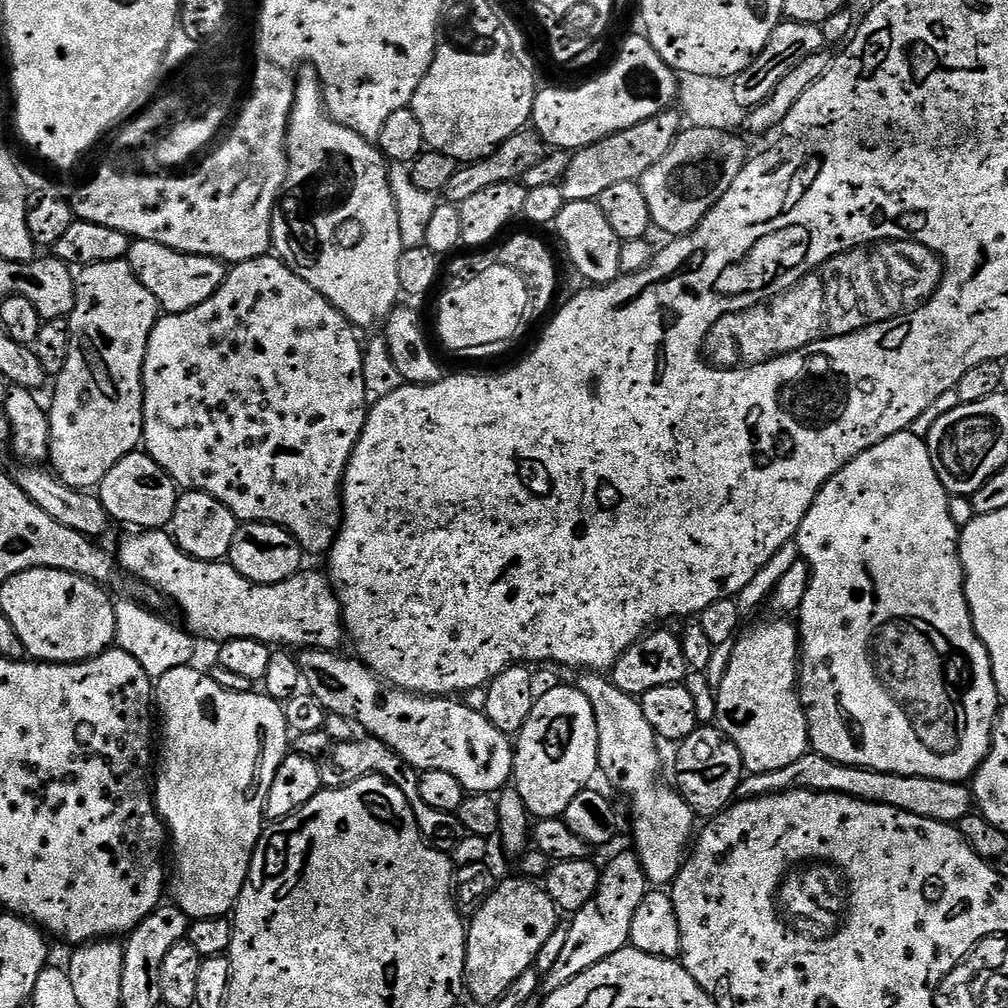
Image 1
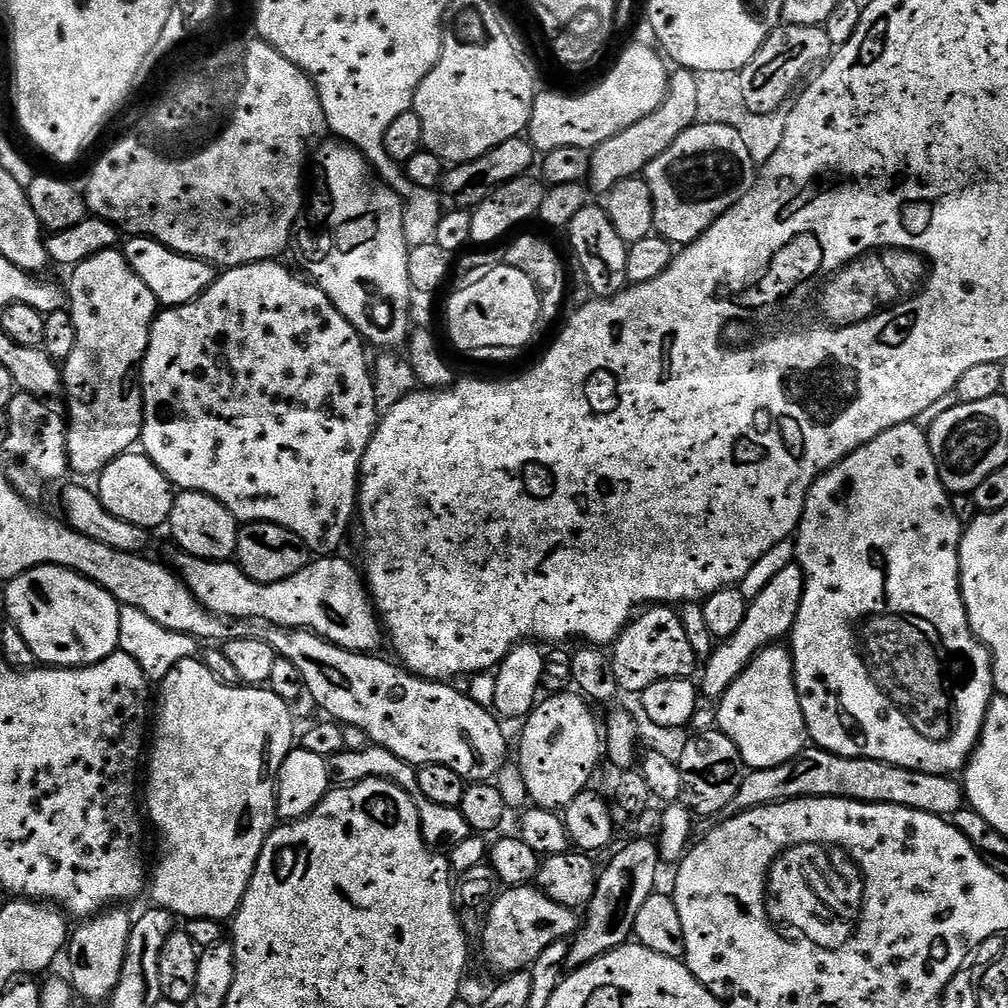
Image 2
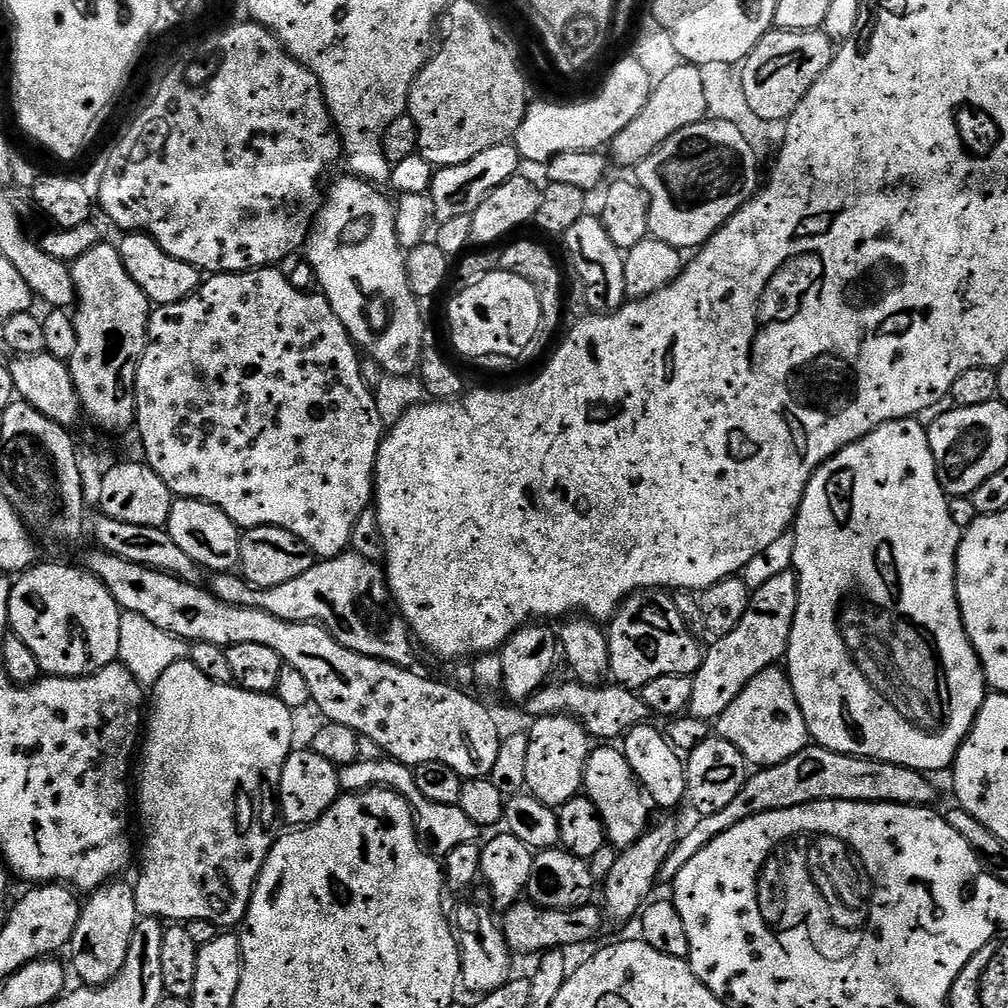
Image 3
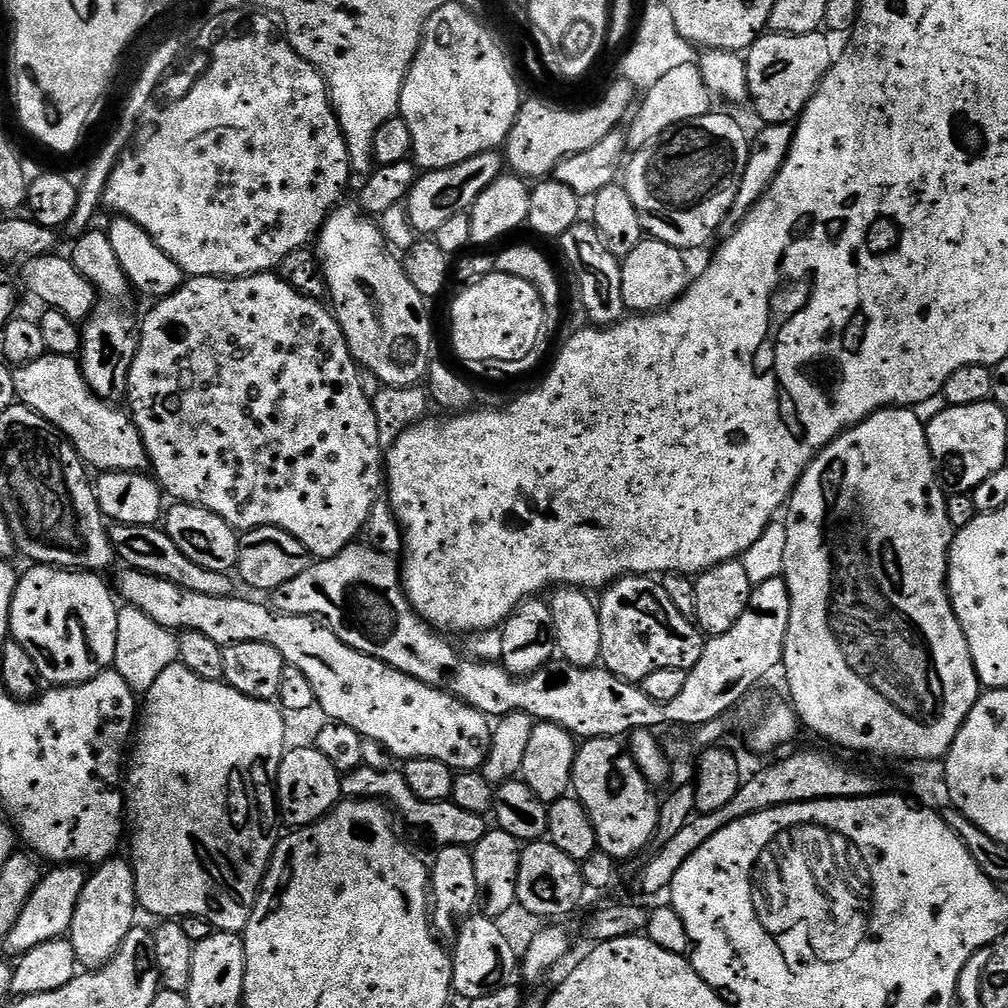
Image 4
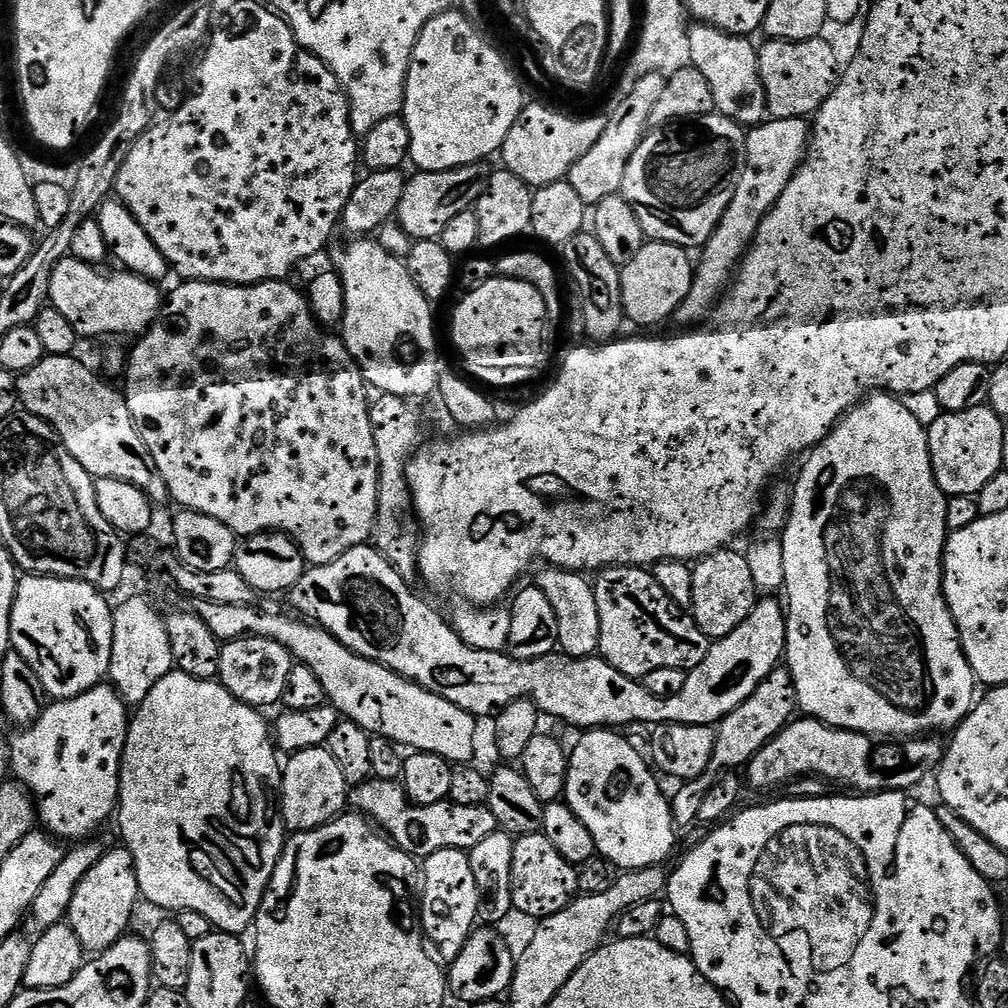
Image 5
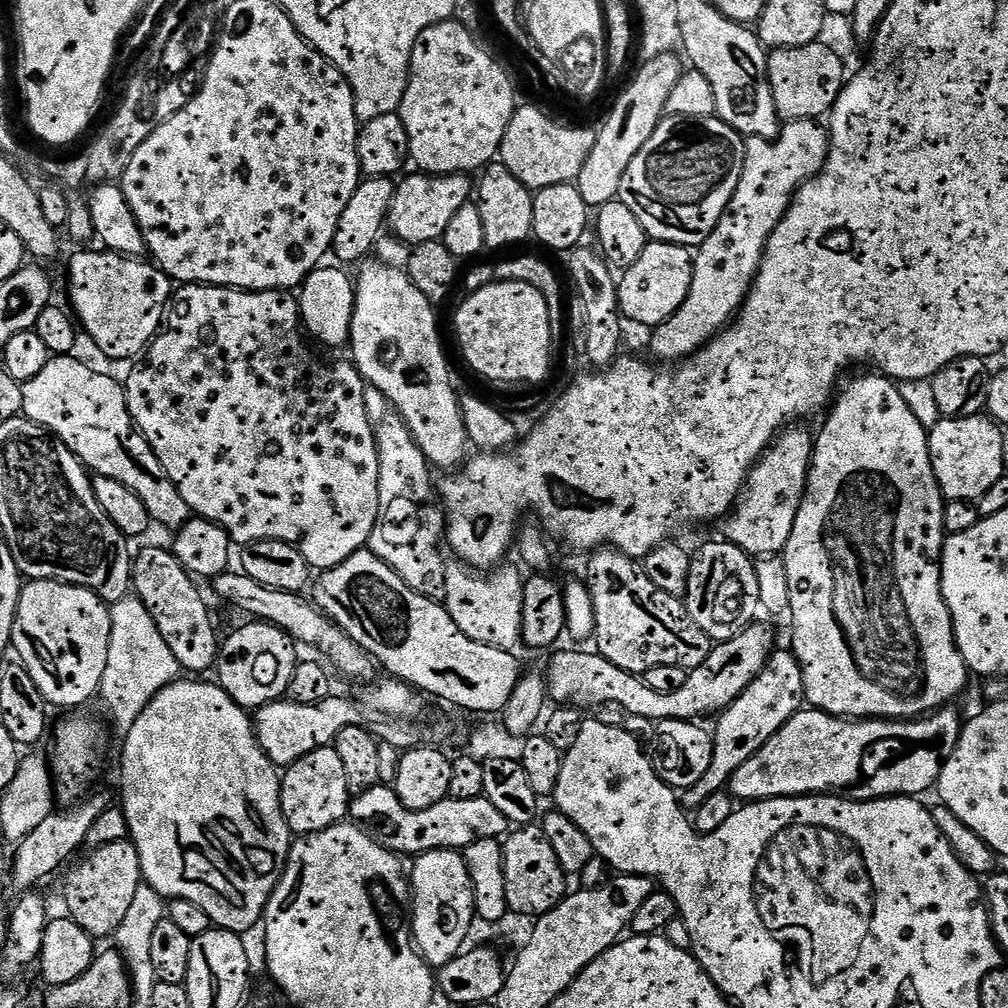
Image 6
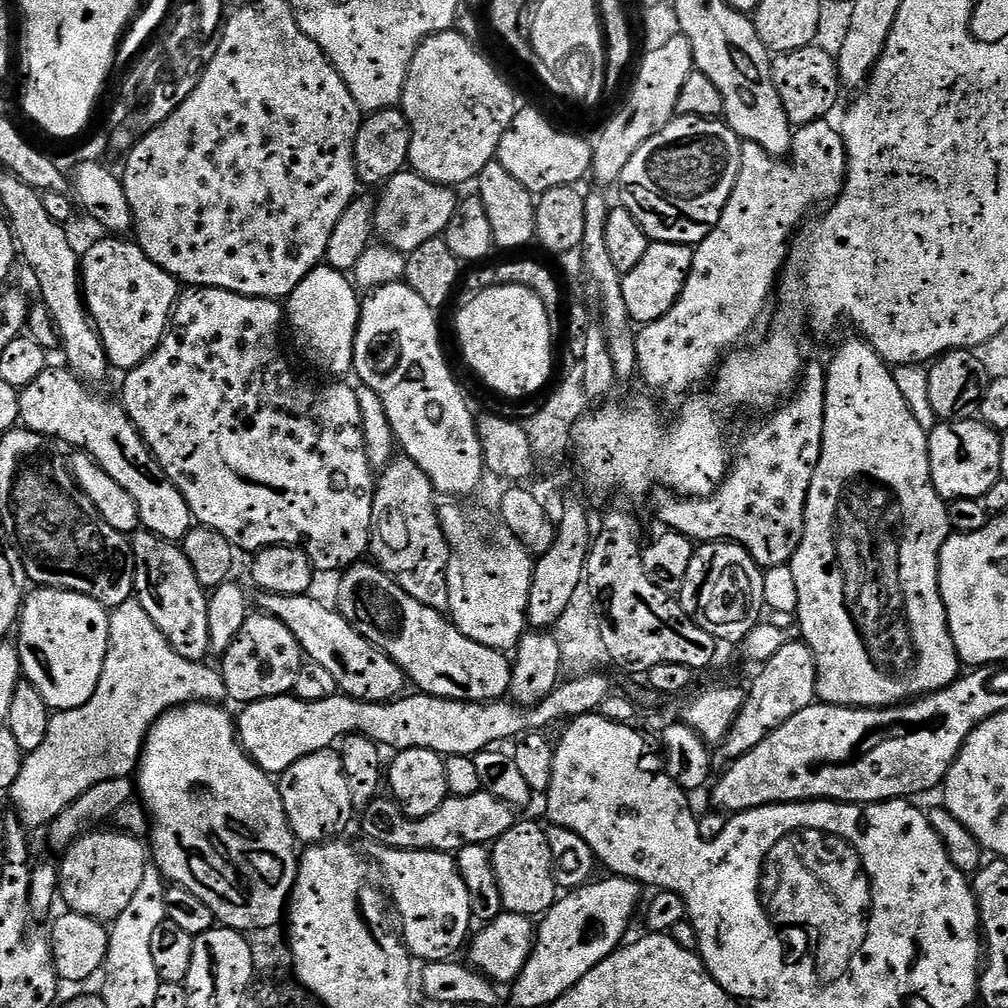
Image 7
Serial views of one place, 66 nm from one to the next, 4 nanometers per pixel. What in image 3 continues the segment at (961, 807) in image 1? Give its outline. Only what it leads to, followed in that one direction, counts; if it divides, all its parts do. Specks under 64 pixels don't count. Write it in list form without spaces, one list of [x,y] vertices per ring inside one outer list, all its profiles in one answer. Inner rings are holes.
[[[819,746],[803,748],[794,758],[786,758],[786,762],[778,762],[769,768],[760,768],[749,775],[748,780],[738,790],[729,804],[722,810],[714,810],[714,814],[706,814],[697,819],[697,824],[688,833],[681,835],[676,841],[674,850],[662,862],[660,880],[675,881],[676,876],[718,834],[726,834],[730,826],[738,826],[746,818],[754,818],[758,814],[766,814],[770,810],[786,810],[803,804],[826,802],[827,800],[845,800],[846,802],[862,802],[863,804],[915,804],[928,806],[933,803],[936,792],[927,775],[918,770],[903,768],[890,762],[871,760],[865,756],[847,756],[834,750],[826,750]]]

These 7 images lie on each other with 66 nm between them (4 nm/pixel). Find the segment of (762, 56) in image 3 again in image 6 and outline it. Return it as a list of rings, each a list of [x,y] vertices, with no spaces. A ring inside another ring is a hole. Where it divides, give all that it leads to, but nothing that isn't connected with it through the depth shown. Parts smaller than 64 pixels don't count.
[[[824,42],[771,49],[768,52],[768,77],[776,113],[784,122],[827,117],[846,83],[846,72],[844,76],[844,64],[839,54],[827,48]]]

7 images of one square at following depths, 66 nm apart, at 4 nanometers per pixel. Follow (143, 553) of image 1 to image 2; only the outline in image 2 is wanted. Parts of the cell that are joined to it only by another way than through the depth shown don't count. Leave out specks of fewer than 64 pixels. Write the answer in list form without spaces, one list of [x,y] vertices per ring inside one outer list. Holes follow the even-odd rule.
[[[177,551],[175,555],[174,568],[180,579],[194,594],[194,598],[198,598],[200,605],[215,616],[222,616],[231,621],[263,622],[265,625],[277,628],[298,628],[306,632],[315,632],[331,644],[337,644],[339,648],[345,648],[351,652],[372,654],[379,649],[376,647],[380,643],[385,643],[386,633],[376,606],[370,599],[365,577],[359,567],[356,569],[350,561],[343,560],[343,555],[333,554],[313,559],[305,568],[298,570],[298,574],[273,584],[254,582],[240,569],[240,565],[232,560],[203,560],[182,551]]]

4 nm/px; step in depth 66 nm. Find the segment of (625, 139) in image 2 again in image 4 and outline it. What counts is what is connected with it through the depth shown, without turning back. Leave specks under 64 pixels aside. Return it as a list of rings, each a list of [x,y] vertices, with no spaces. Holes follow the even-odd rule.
[[[696,62],[670,70],[670,74],[658,78],[658,82],[654,82],[654,86],[647,89],[643,95],[644,105],[632,122],[632,133],[629,131],[626,136],[627,143],[636,148],[648,148],[652,143],[655,145],[665,134],[679,129],[699,116],[707,116],[714,108],[714,94],[706,86],[706,78],[702,78],[702,70]]]

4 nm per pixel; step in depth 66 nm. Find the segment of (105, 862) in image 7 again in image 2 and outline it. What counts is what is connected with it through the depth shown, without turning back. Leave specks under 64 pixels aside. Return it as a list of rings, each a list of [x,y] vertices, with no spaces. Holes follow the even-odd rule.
[[[116,906],[85,919],[81,923],[84,925],[77,932],[75,929],[71,933],[66,945],[66,960],[68,956],[66,976],[71,983],[73,993],[79,999],[81,996],[84,1000],[107,1001],[122,978],[134,920],[131,915],[128,917],[120,908],[123,907]]]

